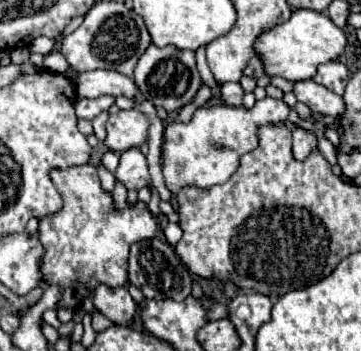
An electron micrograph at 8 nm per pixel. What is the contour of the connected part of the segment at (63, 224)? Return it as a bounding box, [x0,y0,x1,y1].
[39,163,159,309]

